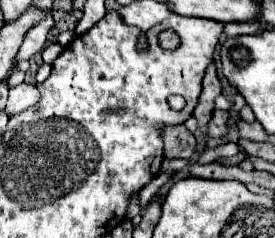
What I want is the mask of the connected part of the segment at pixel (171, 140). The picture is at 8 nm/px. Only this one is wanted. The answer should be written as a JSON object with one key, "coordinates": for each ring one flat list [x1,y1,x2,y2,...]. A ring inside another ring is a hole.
{"coordinates":[[170,127,164,131,164,157,168,159,188,159,196,149,194,135,184,127]]}

